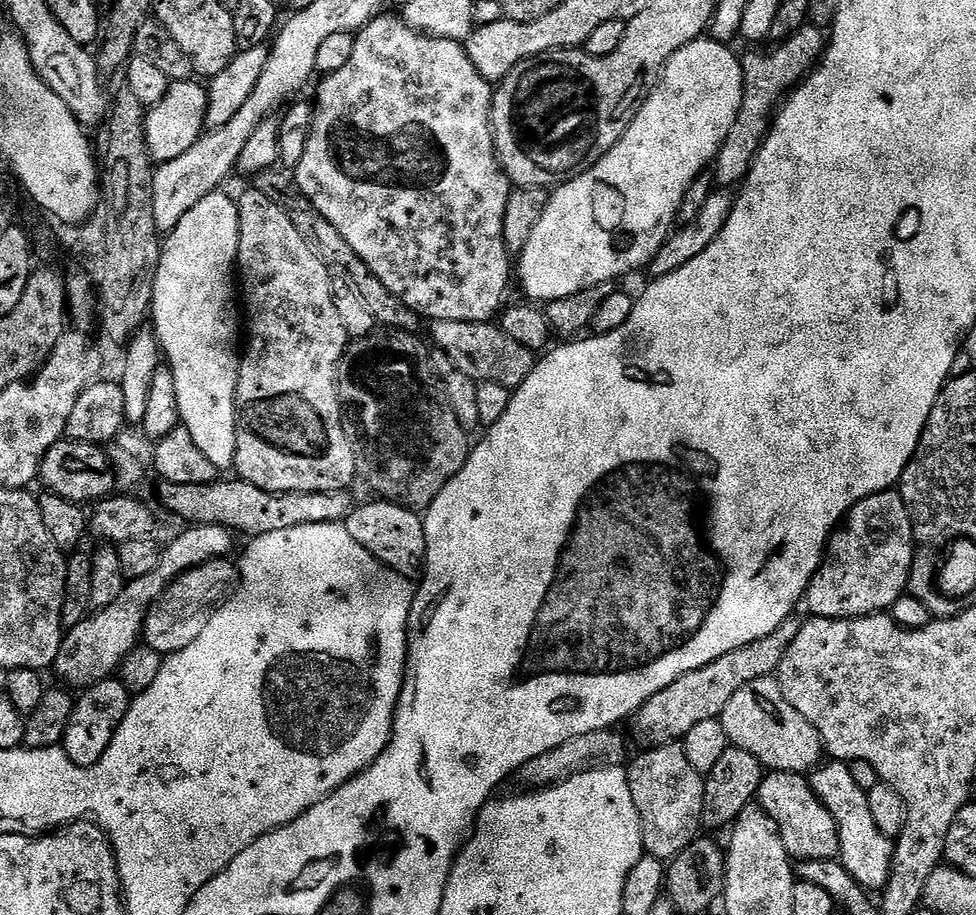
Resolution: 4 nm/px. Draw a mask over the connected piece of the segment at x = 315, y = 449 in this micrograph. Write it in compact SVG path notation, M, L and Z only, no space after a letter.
M249 190L244 192L241 196L238 196L238 203L240 206L240 237L238 238L238 276L242 281L244 279L244 286L242 282L242 304L246 309L246 351L243 353L240 362L240 381L238 382L238 390L236 396L236 407L239 415L238 430L238 450L236 454L236 461L234 465L234 472L239 479L250 482L254 486L262 486L262 490L270 490L271 492L343 492L351 489L353 486L352 479L357 479L358 476L358 452L352 449L352 440L348 437L348 432L344 429L344 412L345 409L342 407L342 388L336 385L336 379L341 379L342 376L342 365L344 362L344 354L348 351L348 345L350 343L350 337L346 326L342 326L342 318L338 316L338 306L334 306L334 290L332 289L333 273L330 271L330 265L319 252L316 251L311 240L301 232L300 228L293 222L291 214L288 213L288 209L276 199L275 196L267 196L265 192L258 192L255 190Z

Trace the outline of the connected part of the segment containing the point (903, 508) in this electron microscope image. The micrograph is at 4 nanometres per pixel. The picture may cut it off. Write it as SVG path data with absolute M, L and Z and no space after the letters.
M899 491L875 492L872 496L867 496L865 500L858 502L851 508L848 515L844 517L842 523L833 532L827 548L824 549L824 559L820 561L820 570L812 580L812 585L808 587L806 605L808 604L809 610L812 611L809 613L821 620L851 620L857 616L874 616L891 609L892 604L898 602L898 598L902 598L909 591L908 583L912 580L912 563L916 560L916 552L918 552L918 545L912 536L911 514L908 511L908 504Z

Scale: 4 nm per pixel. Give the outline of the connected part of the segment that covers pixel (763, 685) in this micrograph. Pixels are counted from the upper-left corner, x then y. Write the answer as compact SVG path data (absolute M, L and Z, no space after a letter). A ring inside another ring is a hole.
M775 675L758 678L734 698L718 717L728 734L729 741L742 750L750 750L754 758L764 763L765 769L774 772L799 772L808 774L825 759L824 739L818 730L794 708L782 694L782 686Z

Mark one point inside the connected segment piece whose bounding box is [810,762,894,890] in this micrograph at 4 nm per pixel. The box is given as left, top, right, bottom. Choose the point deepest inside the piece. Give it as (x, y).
(866, 853)

